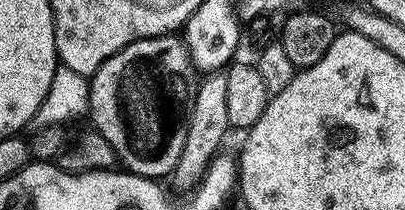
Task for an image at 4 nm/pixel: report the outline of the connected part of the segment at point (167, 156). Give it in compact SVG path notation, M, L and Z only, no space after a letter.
M171 33L141 39L120 49L120 53L108 57L108 61L104 61L104 65L100 65L100 69L89 76L88 119L94 122L91 123L93 130L99 131L104 141L112 145L118 163L130 174L162 181L176 169L181 150L184 149L188 107L186 103L182 104L181 97L170 88L170 79L186 79L190 71L192 64L185 38Z

